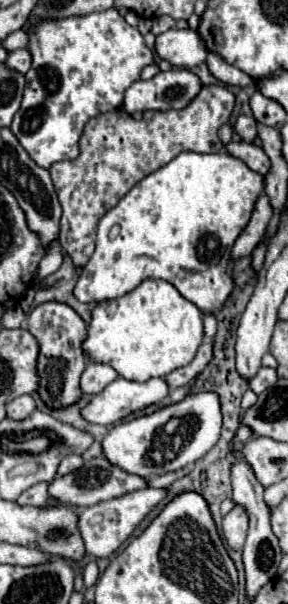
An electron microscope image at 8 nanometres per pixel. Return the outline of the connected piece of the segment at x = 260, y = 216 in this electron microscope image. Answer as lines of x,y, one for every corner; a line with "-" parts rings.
264,194
258,198
254,214
248,222
248,226
242,230
238,240
232,246
232,260
240,260
244,256
250,256
252,250
258,246
260,238
264,236
264,230
272,218
272,206
268,206
268,198

